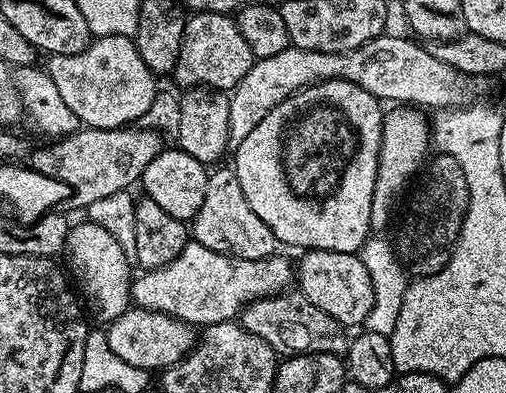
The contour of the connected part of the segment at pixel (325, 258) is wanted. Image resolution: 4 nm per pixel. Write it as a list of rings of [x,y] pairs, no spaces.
[[[317,248],[305,251],[301,256],[304,257],[300,264],[298,260],[294,268],[294,280],[301,294],[310,298],[318,310],[326,310],[326,314],[339,324],[363,325],[374,306],[374,287],[361,257],[355,252],[331,252]]]

